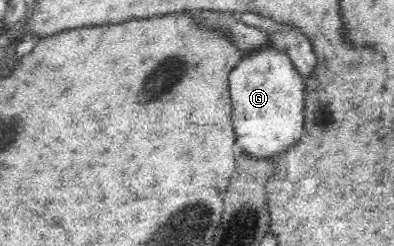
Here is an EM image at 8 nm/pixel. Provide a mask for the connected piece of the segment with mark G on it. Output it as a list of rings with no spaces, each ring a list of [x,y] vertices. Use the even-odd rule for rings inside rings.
[[[275,42],[270,47],[247,54],[230,73],[229,86],[236,143],[246,155],[256,157],[256,159],[275,161],[302,139],[305,124],[305,80],[296,71],[292,60],[285,54],[281,42],[279,44]]]

